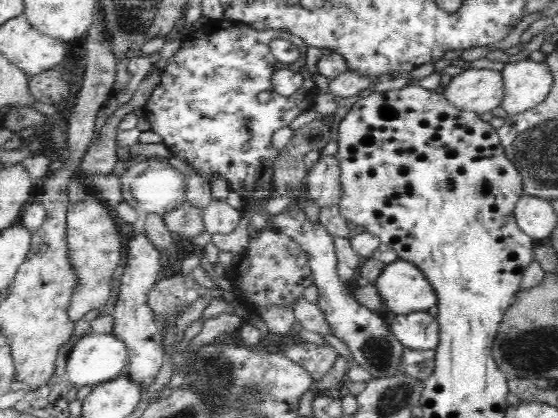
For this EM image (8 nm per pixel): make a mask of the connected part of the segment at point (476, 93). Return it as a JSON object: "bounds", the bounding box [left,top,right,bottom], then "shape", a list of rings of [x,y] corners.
{"bounds":[445,68,507,113],"shape":[[[468,68],[453,76],[445,92],[456,107],[487,113],[502,106],[507,95],[507,85],[503,71]]]}

